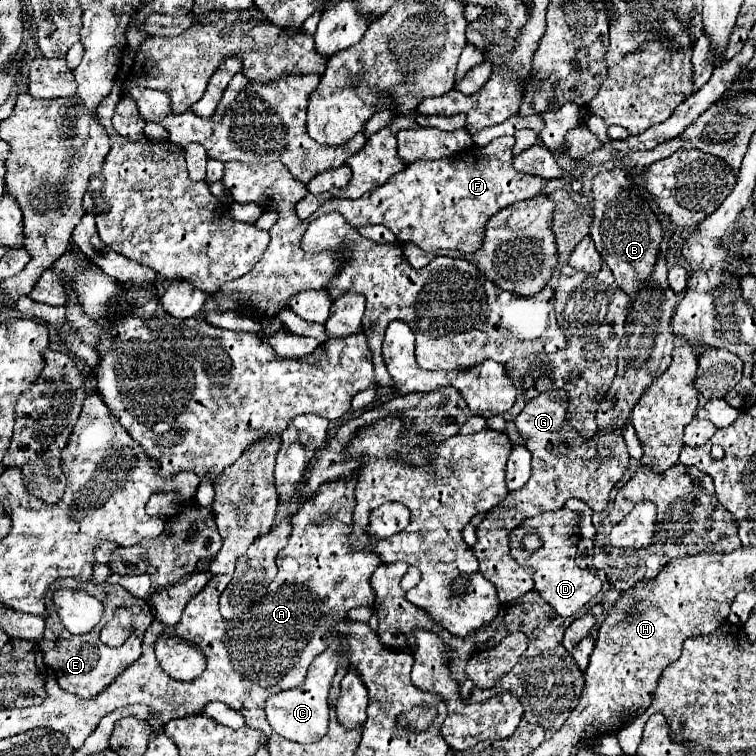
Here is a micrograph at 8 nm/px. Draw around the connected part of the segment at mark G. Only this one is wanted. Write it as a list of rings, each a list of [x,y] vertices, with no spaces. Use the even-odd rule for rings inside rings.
[[[559,389],[541,393],[519,413],[515,425],[519,433],[527,437],[525,447],[533,455],[531,479],[519,491],[511,491],[477,525],[477,543],[471,547],[471,551],[479,561],[479,571],[497,587],[499,601],[515,601],[533,589],[533,569],[517,565],[517,561],[513,561],[509,555],[509,533],[527,517],[561,509],[571,497],[585,501],[595,513],[607,509],[609,493],[627,469],[629,455],[623,433],[595,433],[595,437],[589,441],[565,425],[565,407],[567,397],[565,391]],[[557,443],[569,445],[569,453],[565,453],[565,457],[557,457],[553,453]]]

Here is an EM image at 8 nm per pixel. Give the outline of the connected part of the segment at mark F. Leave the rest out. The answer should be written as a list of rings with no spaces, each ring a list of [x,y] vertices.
[[[497,137],[487,147],[473,145],[473,147],[465,149],[465,155],[455,153],[441,161],[415,161],[415,163],[407,165],[401,173],[393,175],[385,185],[365,193],[359,199],[328,200],[324,204],[324,210],[320,210],[320,214],[316,214],[314,220],[320,215],[335,211],[341,213],[349,221],[349,225],[353,225],[355,229],[359,229],[367,223],[371,223],[371,225],[383,223],[385,227],[389,227],[395,233],[395,237],[401,243],[413,243],[427,253],[437,251],[437,249],[459,249],[465,253],[473,253],[473,251],[481,249],[481,245],[485,241],[485,225],[495,213],[499,213],[501,209],[505,209],[517,201],[533,199],[537,195],[545,193],[547,179],[515,171],[513,153],[511,153],[513,145],[515,145],[513,137]]]

